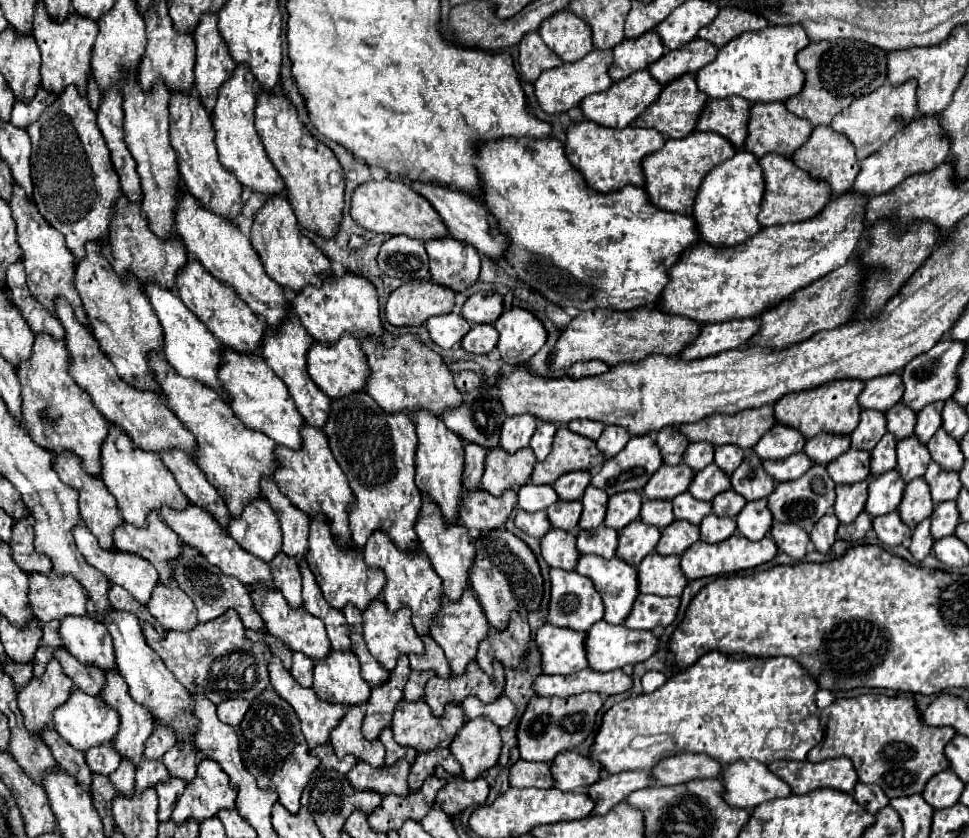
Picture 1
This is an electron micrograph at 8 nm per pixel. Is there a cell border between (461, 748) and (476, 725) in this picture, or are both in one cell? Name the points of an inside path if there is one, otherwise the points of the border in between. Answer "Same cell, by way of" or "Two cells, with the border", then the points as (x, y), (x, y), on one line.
Same cell, by way of (464, 737)

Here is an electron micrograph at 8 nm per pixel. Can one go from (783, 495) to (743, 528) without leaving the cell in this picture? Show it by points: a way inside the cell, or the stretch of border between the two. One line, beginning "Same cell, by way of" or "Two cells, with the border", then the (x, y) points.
Two cells, with the border (767, 499), (768, 508), (770, 509), (770, 512), (773, 516), (773, 523)

